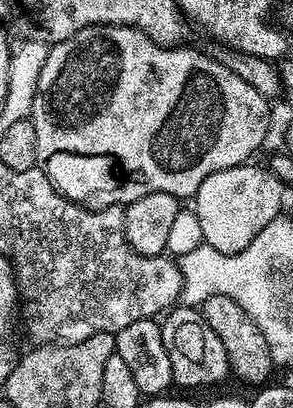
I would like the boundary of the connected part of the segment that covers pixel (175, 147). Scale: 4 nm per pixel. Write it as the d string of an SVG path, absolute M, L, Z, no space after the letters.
M91 25L77 31L64 41L56 41L48 48L45 67L41 69L41 79L37 81L35 98L31 100L29 120L37 131L38 168L55 184L63 196L83 205L87 209L104 209L110 205L129 206L137 199L150 193L168 193L180 199L194 198L199 188L217 171L237 167L252 160L251 157L263 145L267 137L268 98L261 96L241 75L233 75L229 67L214 61L206 52L198 53L188 47L168 47L159 45L143 29L134 29L128 25Z

